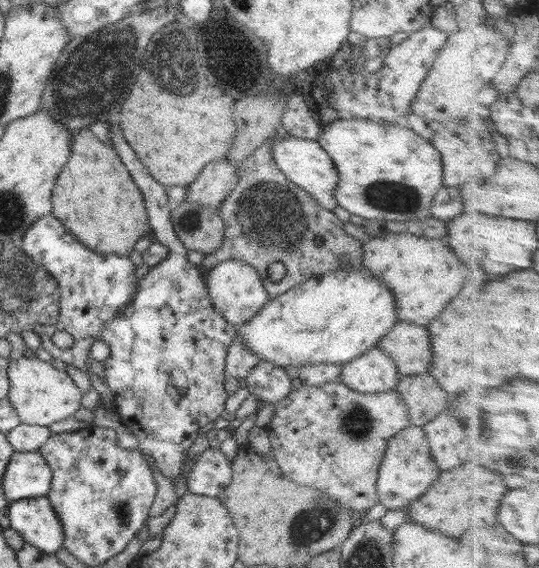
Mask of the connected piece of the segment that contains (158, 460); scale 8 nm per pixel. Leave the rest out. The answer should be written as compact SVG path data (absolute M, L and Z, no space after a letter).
M109 123L111 125L111 133L109 133L109 137L111 137L111 141L113 141L113 147L115 147L115 151L117 151L117 155L121 157L121 161L123 161L123 165L127 167L127 171L131 173L131 177L133 177L133 181L137 183L137 187L141 189L141 193L143 193L143 197L145 197L145 207L148 215L148 224L151 226L151 239L152 241L161 244L161 246L167 247L167 255L165 259L161 261L158 265L150 266L150 269L142 280L138 280L137 288L135 289L135 294L129 301L129 304L125 306L125 310L119 311L119 314L115 315L113 320L107 322L101 332L101 337L107 345L109 345L109 353L110 357L104 361L101 361L103 365L105 365L105 378L101 380L106 387L111 389L111 392L114 394L114 405L116 406L116 411L118 411L118 417L126 426L126 428L133 432L139 438L139 449L142 453L149 453L155 459L155 463L157 467L159 467L159 471L163 473L165 477L169 477L169 479L175 479L181 471L183 471L183 463L187 461L187 450L191 445L193 445L193 441L198 437L198 431L203 427L203 425L207 425L207 423L211 423L211 421L216 420L220 417L221 413L225 409L225 401L227 401L228 393L225 390L225 360L226 355L228 354L228 347L232 344L232 341L236 337L237 327L233 326L231 323L227 322L217 310L213 304L211 304L211 300L209 299L207 292L207 283L202 279L201 267L193 265L189 263L187 259L187 249L183 244L181 244L181 240L176 236L174 227L172 226L172 221L170 218L171 207L169 206L169 199L167 198L166 186L157 183L149 173L147 173L147 169L139 163L139 159L135 157L135 153L133 153L133 149L127 145L127 141L123 139L123 133L121 133L121 129L119 129L119 125L117 123Z

